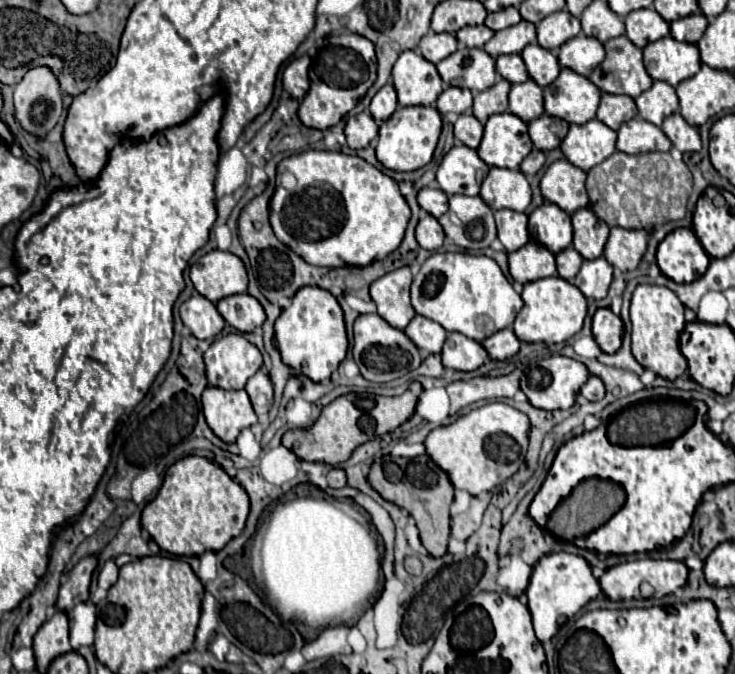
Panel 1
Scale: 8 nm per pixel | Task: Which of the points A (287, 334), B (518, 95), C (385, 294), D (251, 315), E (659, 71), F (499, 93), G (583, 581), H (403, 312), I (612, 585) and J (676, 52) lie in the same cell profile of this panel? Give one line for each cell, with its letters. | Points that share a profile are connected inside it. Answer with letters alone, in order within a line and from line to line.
A
B
C H
D
E J
F
G
I

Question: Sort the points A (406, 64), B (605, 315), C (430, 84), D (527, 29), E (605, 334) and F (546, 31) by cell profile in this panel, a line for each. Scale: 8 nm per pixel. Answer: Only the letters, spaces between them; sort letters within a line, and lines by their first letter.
A C
B E
D
F

